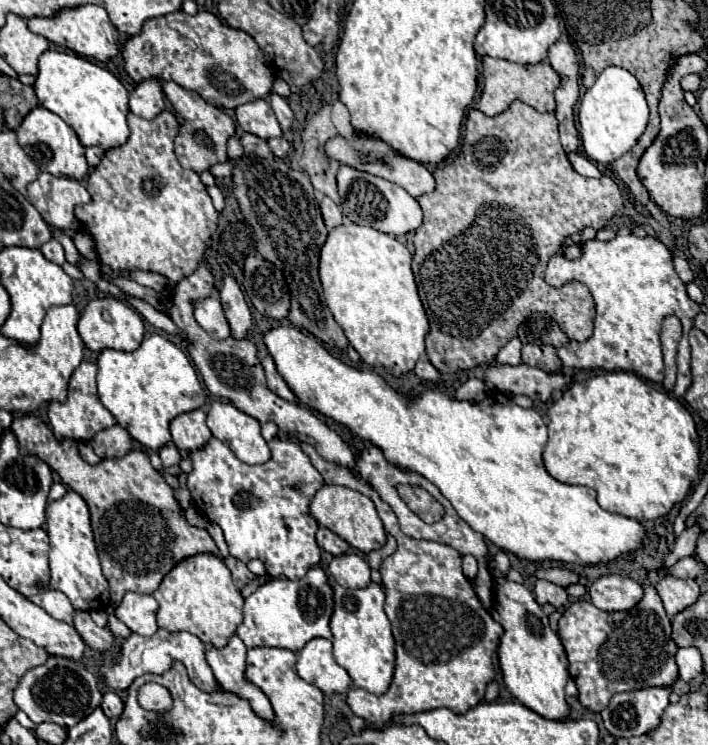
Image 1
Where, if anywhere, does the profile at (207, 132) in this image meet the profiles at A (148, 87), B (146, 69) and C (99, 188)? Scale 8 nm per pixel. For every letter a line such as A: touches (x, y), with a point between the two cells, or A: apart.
A: touches (162, 89)
B: touches (195, 92)
C: touches (174, 149)

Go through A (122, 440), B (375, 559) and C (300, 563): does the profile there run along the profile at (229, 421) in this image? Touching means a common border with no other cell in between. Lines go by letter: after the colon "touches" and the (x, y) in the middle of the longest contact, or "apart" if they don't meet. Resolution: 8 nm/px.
A: apart
B: apart
C: touches (238, 458)

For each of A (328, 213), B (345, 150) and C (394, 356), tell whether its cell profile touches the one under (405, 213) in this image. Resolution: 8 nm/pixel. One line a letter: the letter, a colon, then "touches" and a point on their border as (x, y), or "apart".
A: touches (341, 212)
B: touches (381, 178)
C: touches (373, 228)

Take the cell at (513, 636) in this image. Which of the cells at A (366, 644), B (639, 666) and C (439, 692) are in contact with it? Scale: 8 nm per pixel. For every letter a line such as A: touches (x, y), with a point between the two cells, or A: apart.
A: apart
B: touches (565, 653)
C: touches (501, 626)

